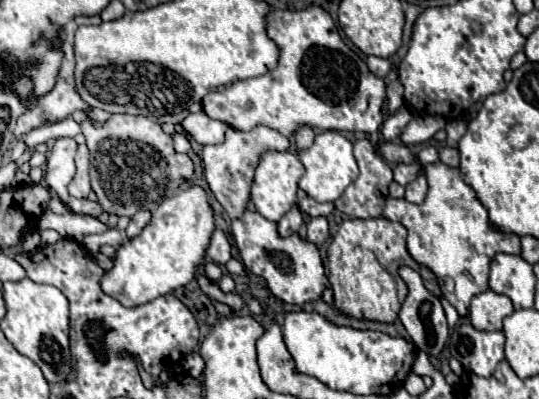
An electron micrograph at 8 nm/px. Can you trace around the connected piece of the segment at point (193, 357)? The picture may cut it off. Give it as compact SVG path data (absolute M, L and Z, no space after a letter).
M189 353L189 355L183 357L183 367L191 377L199 379L203 369L205 369L205 361L203 361L203 357L199 353Z

